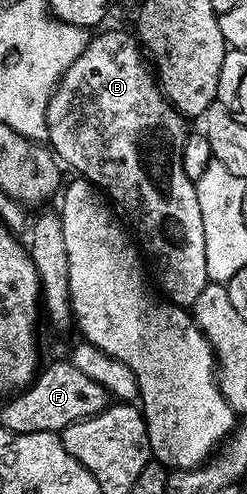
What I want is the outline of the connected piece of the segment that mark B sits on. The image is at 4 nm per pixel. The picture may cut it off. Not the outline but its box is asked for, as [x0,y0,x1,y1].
[46,31,210,309]

